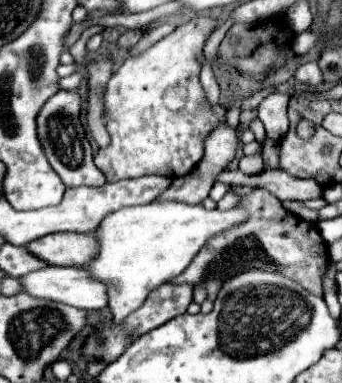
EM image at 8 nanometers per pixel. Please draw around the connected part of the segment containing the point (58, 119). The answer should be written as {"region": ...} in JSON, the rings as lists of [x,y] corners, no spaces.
{"region":[[[58,91],[52,99],[46,101],[46,105],[38,113],[38,139],[44,147],[46,159],[50,167],[58,173],[58,177],[64,181],[66,187],[78,187],[78,185],[92,185],[100,187],[106,183],[104,173],[94,165],[92,159],[92,147],[86,139],[82,121],[80,121],[80,107],[82,99],[78,91]]]}

